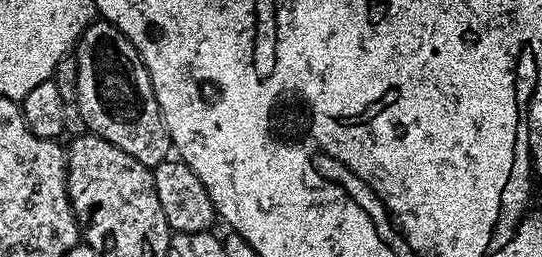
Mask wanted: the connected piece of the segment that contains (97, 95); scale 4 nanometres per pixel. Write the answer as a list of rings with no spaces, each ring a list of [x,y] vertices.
[[[94,21],[78,39],[77,109],[83,113],[86,128],[123,149],[127,157],[135,157],[144,167],[157,167],[170,158],[171,144],[167,125],[161,116],[159,101],[153,92],[153,82],[147,73],[141,54],[127,41],[115,25]]]

